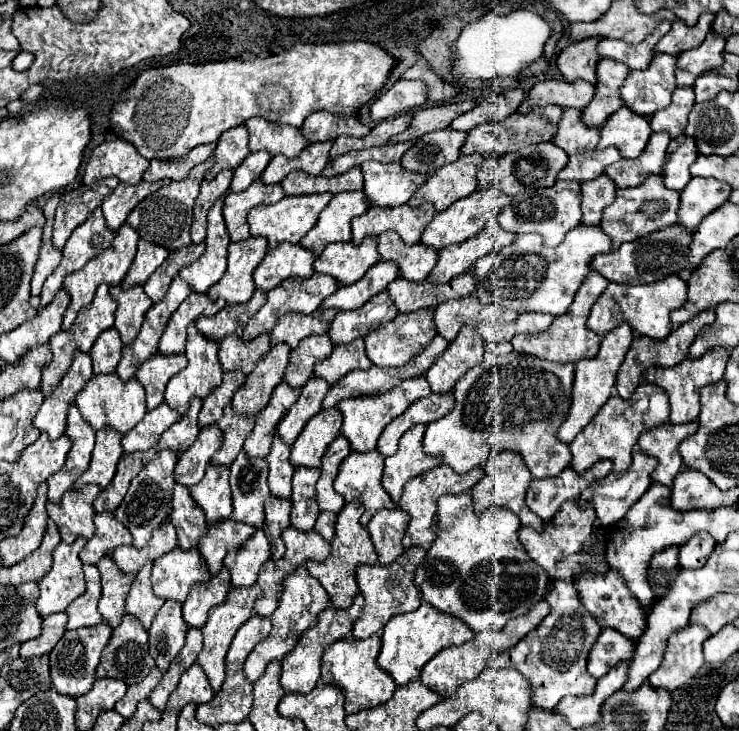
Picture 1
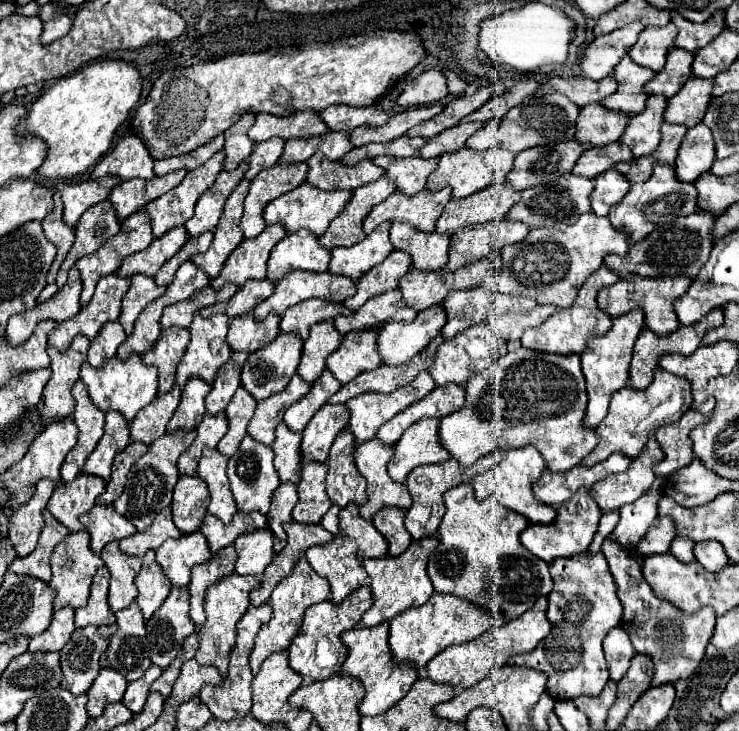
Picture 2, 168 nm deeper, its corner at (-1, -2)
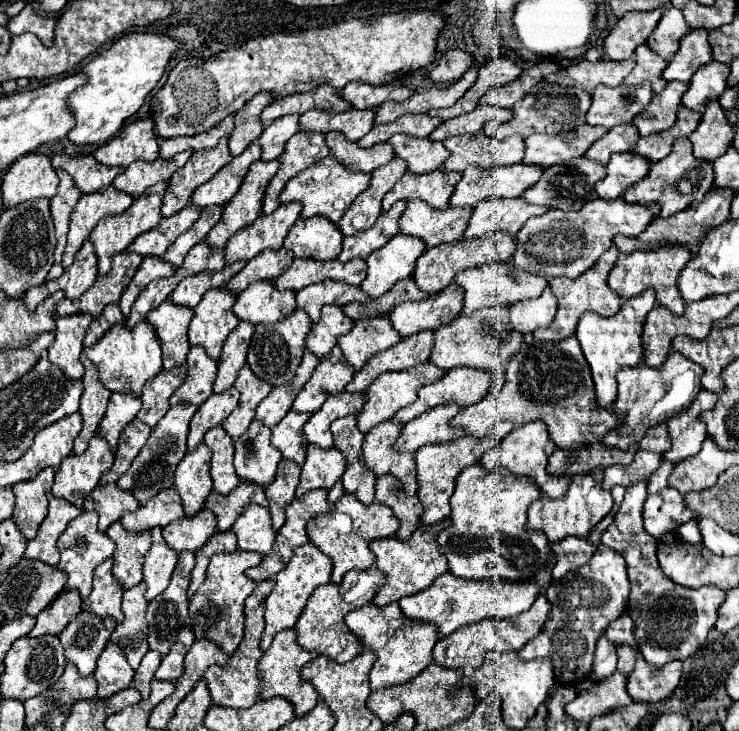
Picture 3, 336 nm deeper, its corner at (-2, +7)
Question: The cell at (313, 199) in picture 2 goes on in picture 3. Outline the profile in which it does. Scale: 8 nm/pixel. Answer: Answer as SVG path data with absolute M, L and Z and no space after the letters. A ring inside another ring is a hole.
M329 155L323 161L317 161L315 165L311 165L303 173L299 173L297 177L293 177L281 193L281 203L301 201L303 203L301 217L321 215L321 217L327 217L329 221L337 223L343 217L343 213L347 211L347 207L353 203L353 199L357 195L361 195L369 185L371 185L371 175L369 173L351 171L345 165L341 165L333 155Z

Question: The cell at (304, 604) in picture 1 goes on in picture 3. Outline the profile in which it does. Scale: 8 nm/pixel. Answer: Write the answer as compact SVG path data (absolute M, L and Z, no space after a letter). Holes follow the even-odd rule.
M305 543L303 547L295 549L295 555L289 561L289 565L281 573L275 575L275 587L265 601L265 631L263 631L263 639L261 639L261 649L263 651L269 649L275 633L295 627L309 595L319 585L331 583L331 567L333 567L331 559L325 557L325 553L321 553L313 543Z

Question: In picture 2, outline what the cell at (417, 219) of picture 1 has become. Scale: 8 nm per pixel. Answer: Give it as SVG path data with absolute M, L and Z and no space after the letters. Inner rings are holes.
M448 188L438 192L422 190L414 198L404 198L394 192L384 202L376 204L364 218L364 232L370 234L382 222L406 222L420 232L432 232L446 202L452 198Z

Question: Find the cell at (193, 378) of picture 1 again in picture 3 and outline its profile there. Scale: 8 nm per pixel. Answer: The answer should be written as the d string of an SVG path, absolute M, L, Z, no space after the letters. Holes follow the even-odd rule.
M223 287L209 289L195 307L195 317L189 327L189 343L205 347L213 359L221 355L223 341L239 323L233 315L235 297L235 293Z

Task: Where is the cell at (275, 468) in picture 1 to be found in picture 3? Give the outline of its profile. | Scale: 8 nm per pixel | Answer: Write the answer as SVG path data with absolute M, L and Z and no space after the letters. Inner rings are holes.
M289 409L287 415L271 429L271 445L279 449L285 459L295 461L297 465L303 465L307 455L307 439L303 435L303 425L309 421L309 417L311 413L297 413Z

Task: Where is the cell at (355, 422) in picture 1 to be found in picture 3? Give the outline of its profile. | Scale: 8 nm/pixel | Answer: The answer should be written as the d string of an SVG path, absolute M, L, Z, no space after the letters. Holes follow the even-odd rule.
M425 361L421 365L415 365L413 369L405 369L405 371L389 371L389 373L383 373L365 393L367 401L361 409L361 413L357 415L357 425L361 429L361 433L369 433L377 423L381 421L387 421L391 419L401 407L413 403L417 399L417 391L423 387L423 385L429 385L429 383L435 383L437 379L441 379L447 371L445 369L439 369L435 367L431 361Z

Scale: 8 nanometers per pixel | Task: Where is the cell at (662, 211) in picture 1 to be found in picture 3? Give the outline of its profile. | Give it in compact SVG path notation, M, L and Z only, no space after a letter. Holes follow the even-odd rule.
M679 137L673 143L673 151L657 161L649 175L645 179L641 179L637 185L631 185L625 191L625 201L629 203L649 203L649 201L657 201L661 205L661 213L659 217L669 217L677 211L687 209L691 203L701 201L705 197L705 193L709 189L713 189L713 163L705 161L705 159L697 159L693 157L693 147L691 141L687 137Z

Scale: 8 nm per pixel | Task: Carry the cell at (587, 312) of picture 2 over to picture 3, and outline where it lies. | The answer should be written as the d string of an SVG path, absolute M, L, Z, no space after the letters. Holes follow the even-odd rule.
M611 245L603 255L601 259L591 267L587 269L581 277L577 279L569 279L569 277L553 277L549 281L549 287L553 291L553 295L557 297L557 305L559 305L559 311L555 315L555 321L545 327L545 329L537 329L535 331L535 339L541 339L541 341L561 341L565 337L571 337L575 333L575 327L577 327L577 321L579 317L585 313L585 311L595 311L603 317L611 317L615 315L619 309L621 309L621 297L607 285L607 277L609 277L609 271L613 269L615 261L617 261L617 255L619 255L619 249L615 245Z

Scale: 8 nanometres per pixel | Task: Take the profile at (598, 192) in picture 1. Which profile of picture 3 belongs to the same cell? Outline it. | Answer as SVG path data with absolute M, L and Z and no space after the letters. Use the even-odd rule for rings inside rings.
M615 153L607 163L607 177L597 183L601 199L621 197L627 187L641 181L649 173L649 159L635 153Z

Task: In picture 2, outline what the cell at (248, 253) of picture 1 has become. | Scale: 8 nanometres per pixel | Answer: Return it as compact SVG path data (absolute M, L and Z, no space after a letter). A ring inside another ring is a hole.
M266 226L264 232L256 238L242 240L240 246L228 256L224 270L216 282L210 282L214 290L220 290L226 282L242 288L248 280L264 280L266 278L266 262L270 250L286 236L286 230L280 226Z

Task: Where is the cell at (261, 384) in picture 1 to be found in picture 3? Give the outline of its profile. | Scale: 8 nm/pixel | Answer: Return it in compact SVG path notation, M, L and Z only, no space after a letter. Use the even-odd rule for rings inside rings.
M295 309L293 315L277 321L277 323L261 323L255 327L251 345L249 345L249 353L247 353L247 365L253 369L253 373L261 379L267 381L269 385L287 385L301 359L303 359L303 351L305 351L305 337L311 331L313 323L309 319L309 315L303 309Z

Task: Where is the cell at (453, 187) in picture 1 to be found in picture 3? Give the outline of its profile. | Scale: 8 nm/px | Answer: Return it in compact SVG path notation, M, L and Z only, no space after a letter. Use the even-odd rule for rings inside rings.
M485 133L479 135L459 135L445 139L451 157L443 163L445 171L465 171L469 165L495 167L513 165L525 157L525 141L521 135L511 135L503 141L491 139Z

